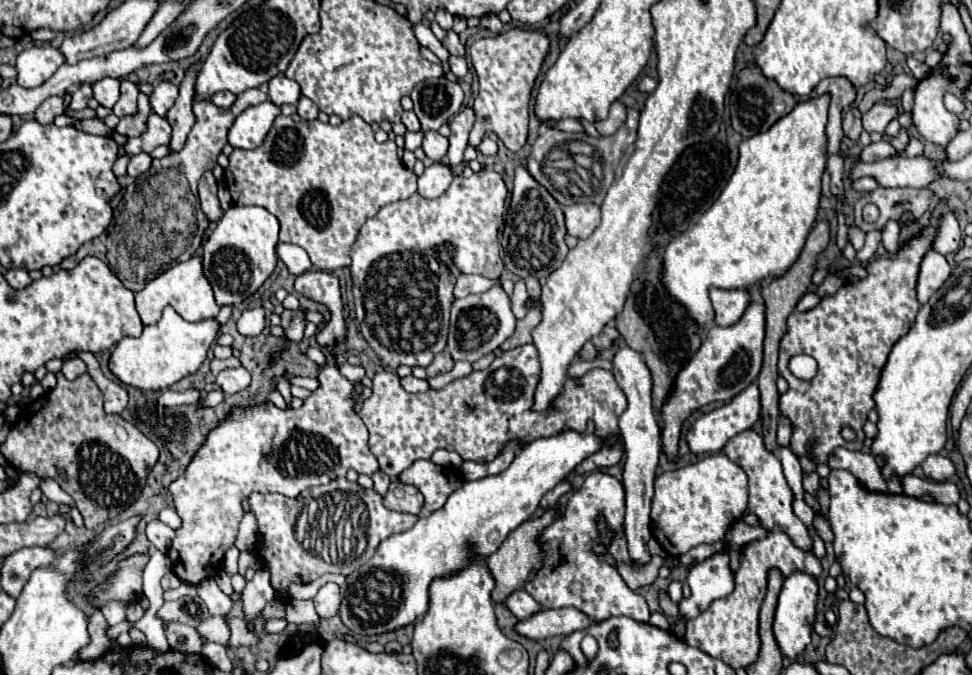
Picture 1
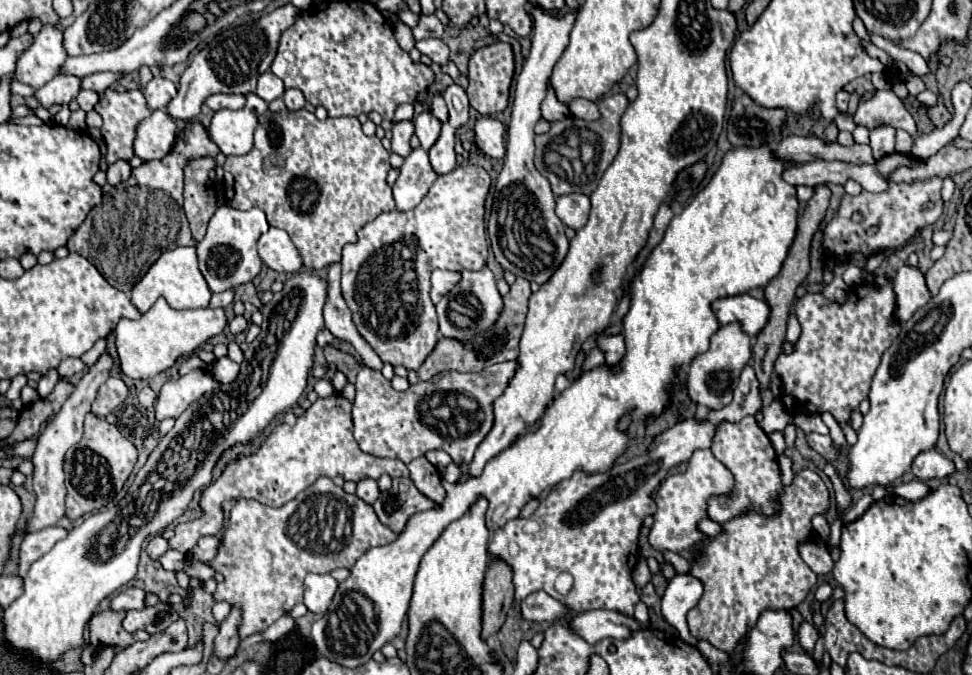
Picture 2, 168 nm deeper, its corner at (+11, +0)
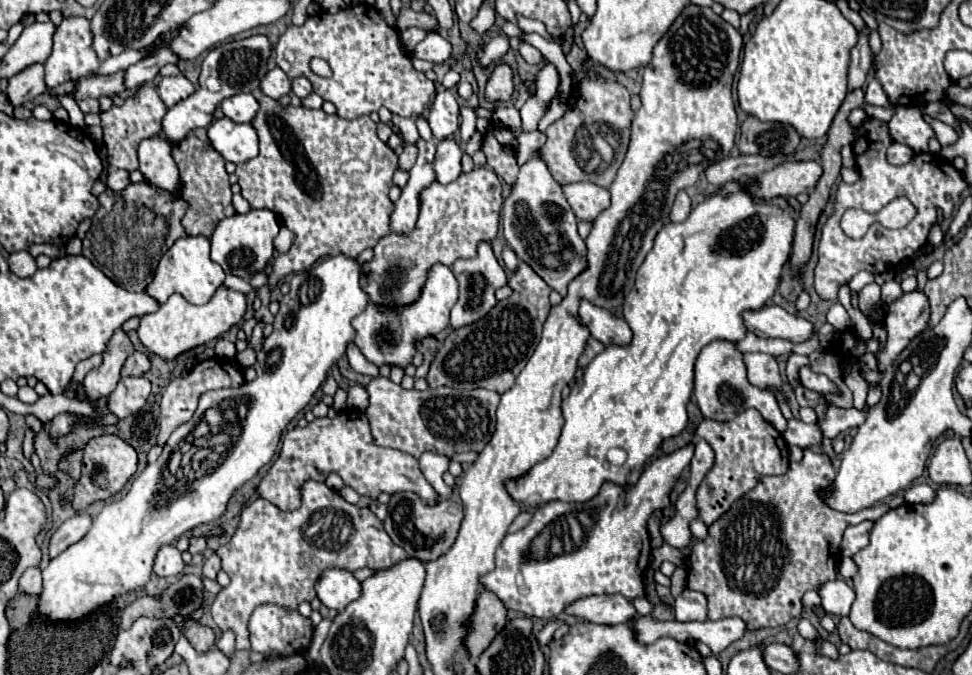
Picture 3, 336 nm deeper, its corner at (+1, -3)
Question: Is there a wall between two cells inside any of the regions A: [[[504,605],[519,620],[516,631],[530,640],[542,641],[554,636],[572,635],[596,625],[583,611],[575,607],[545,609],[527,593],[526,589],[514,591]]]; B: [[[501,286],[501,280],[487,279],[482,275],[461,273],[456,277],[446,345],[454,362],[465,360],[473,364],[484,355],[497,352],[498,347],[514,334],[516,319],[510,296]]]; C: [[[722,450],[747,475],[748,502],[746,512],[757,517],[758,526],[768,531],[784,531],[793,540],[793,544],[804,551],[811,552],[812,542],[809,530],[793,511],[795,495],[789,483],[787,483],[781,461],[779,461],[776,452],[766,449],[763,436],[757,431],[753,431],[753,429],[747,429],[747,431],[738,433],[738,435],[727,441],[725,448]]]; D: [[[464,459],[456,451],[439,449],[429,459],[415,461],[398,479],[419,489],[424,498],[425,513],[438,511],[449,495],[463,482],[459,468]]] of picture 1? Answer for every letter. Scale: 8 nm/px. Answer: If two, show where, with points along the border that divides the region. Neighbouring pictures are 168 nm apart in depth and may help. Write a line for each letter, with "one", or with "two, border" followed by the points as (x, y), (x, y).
A: two, border (544, 608), (528, 618), (519, 620)
B: two, border (500, 284), (495, 283), (487, 290), (479, 293), (470, 293), (466, 296), (454, 298)
C: one
D: two, border (430, 460), (440, 465), (456, 467), (458, 469)

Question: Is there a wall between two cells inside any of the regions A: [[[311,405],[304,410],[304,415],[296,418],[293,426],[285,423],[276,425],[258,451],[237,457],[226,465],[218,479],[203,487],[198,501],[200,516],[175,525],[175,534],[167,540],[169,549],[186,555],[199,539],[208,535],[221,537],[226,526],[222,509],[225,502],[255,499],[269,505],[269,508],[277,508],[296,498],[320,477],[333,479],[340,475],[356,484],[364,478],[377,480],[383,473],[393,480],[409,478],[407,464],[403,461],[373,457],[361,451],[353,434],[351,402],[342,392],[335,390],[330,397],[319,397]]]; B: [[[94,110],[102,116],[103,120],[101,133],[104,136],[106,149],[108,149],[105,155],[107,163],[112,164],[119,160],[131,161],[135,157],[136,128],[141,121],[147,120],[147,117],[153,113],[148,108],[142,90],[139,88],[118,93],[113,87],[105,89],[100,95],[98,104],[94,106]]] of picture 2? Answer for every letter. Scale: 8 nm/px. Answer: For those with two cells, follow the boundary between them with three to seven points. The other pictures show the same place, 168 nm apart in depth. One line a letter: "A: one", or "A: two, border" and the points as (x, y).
A: one
B: one

